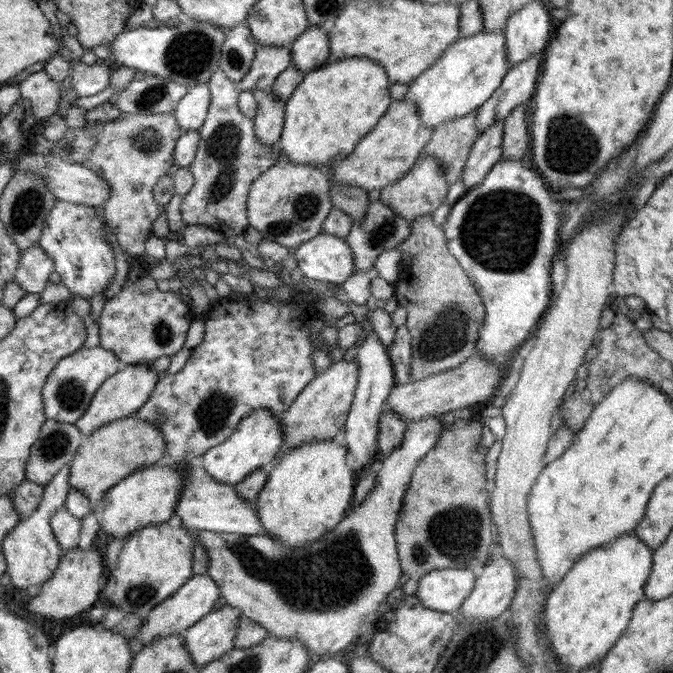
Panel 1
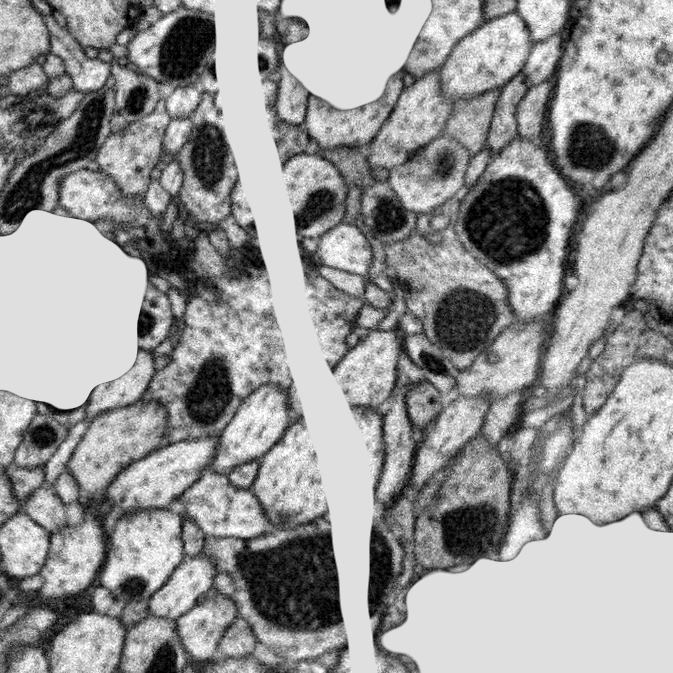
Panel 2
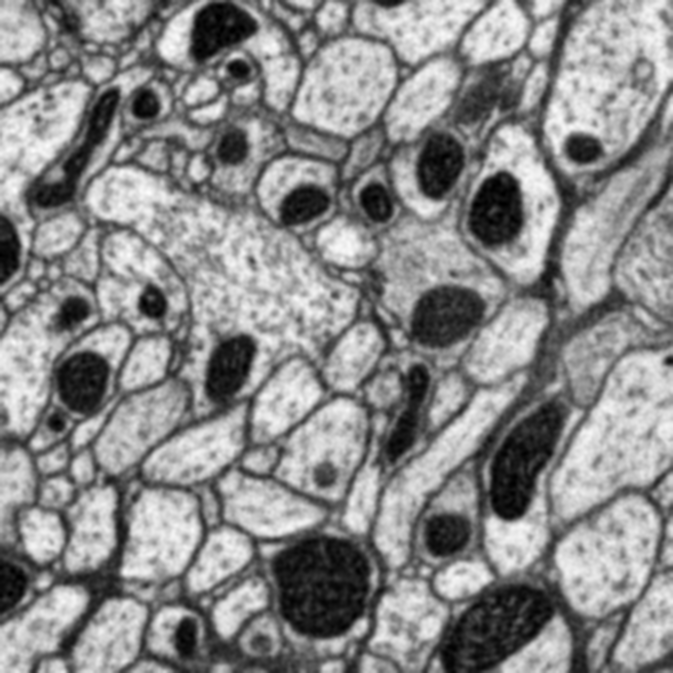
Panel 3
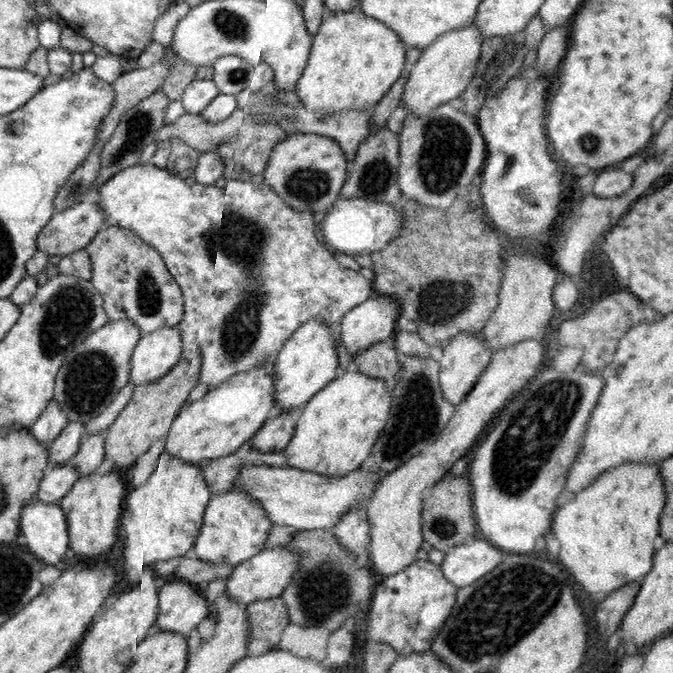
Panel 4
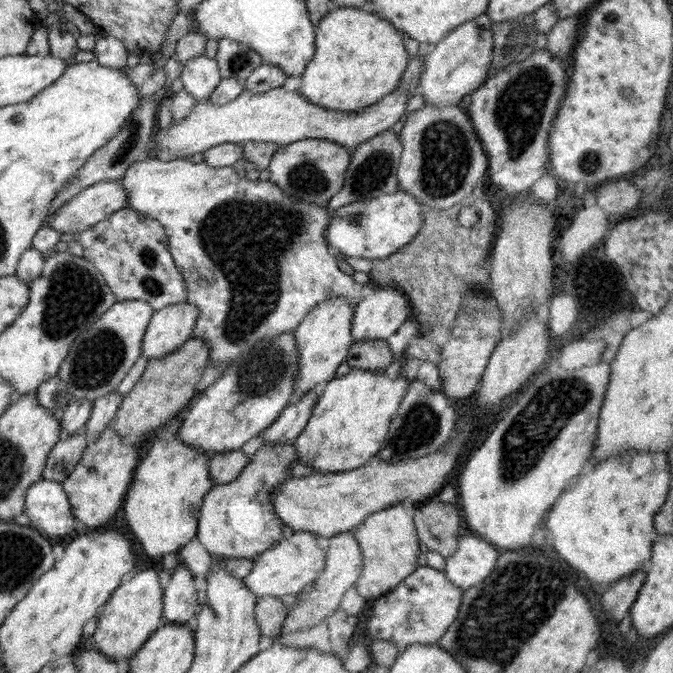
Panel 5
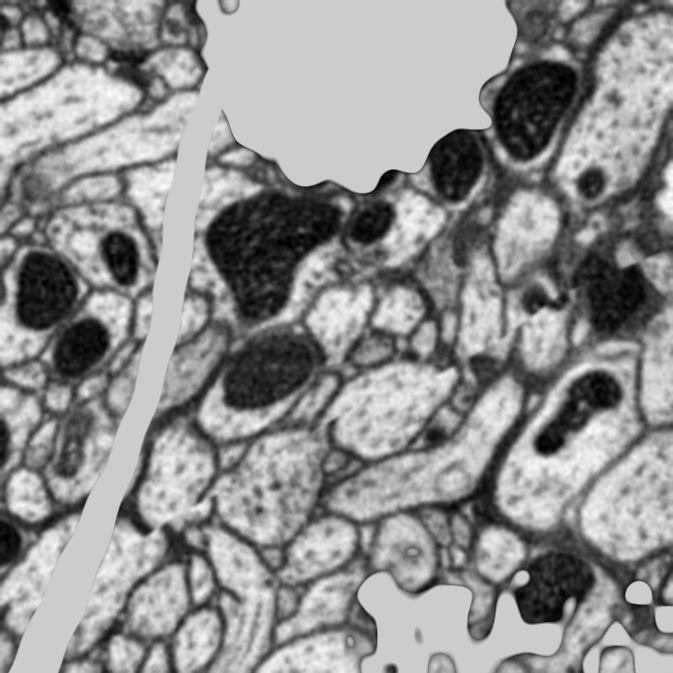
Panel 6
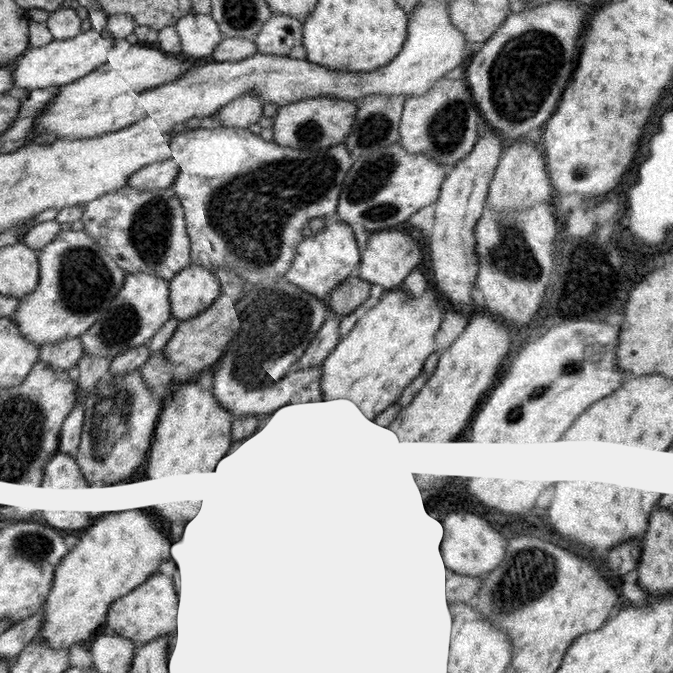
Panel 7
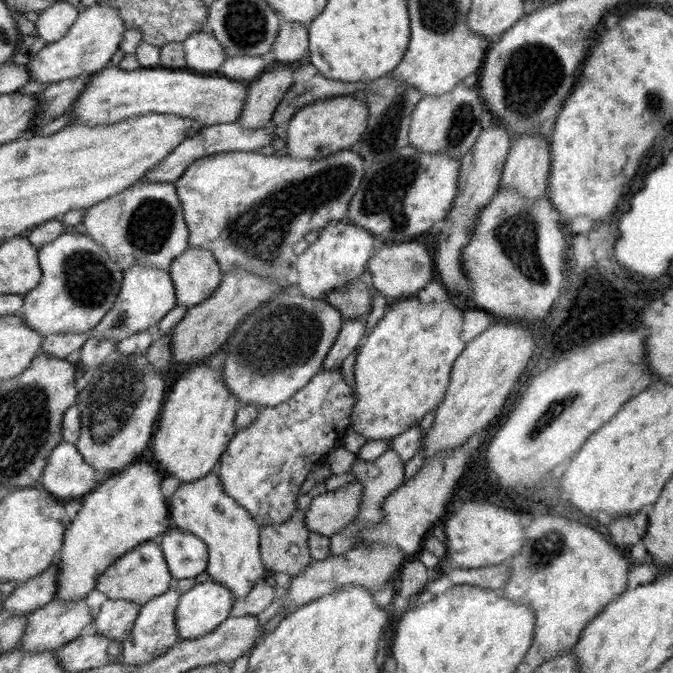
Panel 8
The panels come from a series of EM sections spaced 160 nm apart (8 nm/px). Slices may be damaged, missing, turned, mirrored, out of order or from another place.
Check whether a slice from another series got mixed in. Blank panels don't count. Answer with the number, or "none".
none

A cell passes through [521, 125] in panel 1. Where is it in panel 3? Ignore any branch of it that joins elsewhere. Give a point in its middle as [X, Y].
[535, 87]

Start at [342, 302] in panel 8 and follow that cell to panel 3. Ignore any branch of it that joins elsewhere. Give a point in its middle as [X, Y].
[383, 391]

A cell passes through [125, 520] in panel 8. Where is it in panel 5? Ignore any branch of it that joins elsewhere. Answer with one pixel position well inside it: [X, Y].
[50, 623]

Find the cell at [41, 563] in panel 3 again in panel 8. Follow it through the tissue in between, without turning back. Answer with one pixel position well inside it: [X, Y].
[67, 477]

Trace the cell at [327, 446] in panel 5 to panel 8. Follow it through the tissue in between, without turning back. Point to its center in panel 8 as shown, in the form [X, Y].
[403, 372]

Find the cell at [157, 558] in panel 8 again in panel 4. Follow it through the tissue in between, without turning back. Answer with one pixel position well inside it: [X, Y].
[115, 642]

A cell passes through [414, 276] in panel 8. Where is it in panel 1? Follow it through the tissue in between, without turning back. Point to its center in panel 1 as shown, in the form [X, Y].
[321, 409]

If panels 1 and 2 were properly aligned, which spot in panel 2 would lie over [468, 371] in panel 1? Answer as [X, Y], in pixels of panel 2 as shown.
[491, 367]

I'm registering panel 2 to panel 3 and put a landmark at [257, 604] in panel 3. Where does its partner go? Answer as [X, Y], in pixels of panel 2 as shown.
[237, 607]

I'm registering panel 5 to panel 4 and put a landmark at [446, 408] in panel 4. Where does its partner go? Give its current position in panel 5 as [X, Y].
[445, 417]

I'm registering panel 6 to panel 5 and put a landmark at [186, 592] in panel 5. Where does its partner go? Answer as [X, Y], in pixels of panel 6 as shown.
[204, 591]

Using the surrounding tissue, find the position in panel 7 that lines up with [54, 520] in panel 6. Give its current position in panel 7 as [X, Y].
[86, 541]

